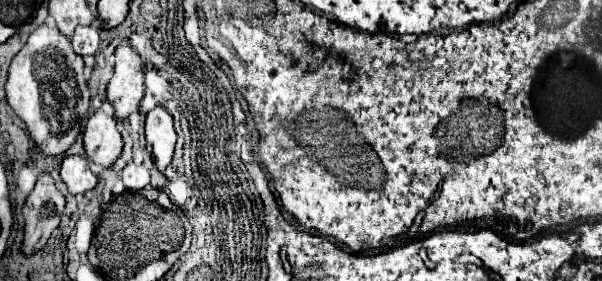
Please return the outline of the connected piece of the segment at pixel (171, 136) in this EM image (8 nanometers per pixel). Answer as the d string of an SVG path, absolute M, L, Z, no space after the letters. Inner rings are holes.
M157 106L147 114L145 122L145 136L147 136L147 150L155 160L155 166L165 172L165 168L173 160L175 148L175 128L173 118L167 114L163 106Z

